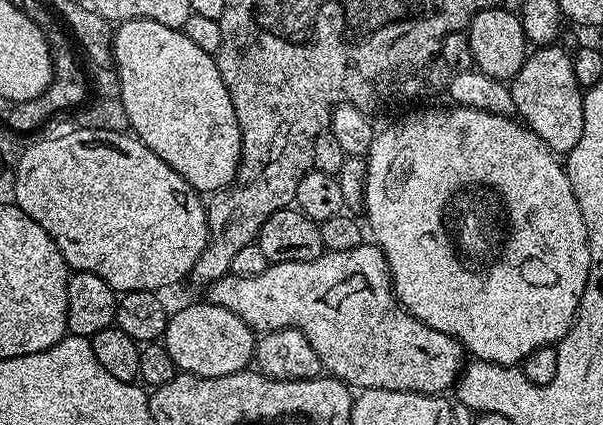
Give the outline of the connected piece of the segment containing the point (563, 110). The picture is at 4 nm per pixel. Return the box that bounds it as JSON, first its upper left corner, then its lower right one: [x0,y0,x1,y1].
[509,44,584,151]

